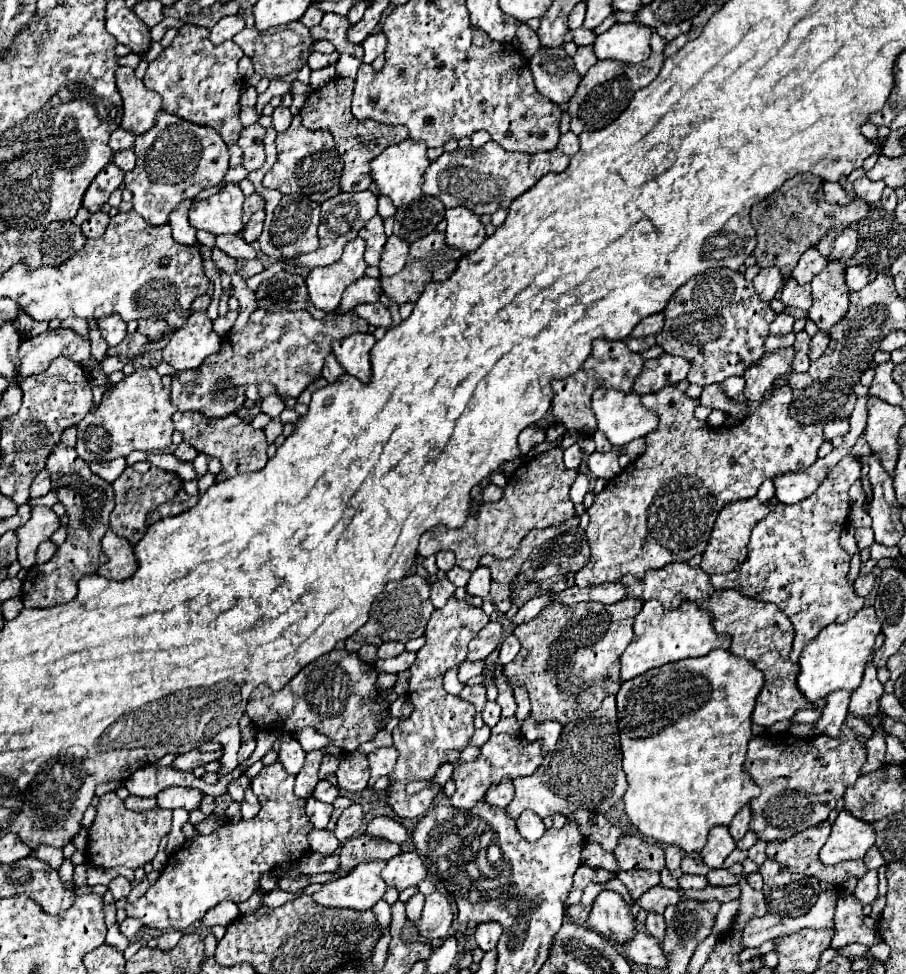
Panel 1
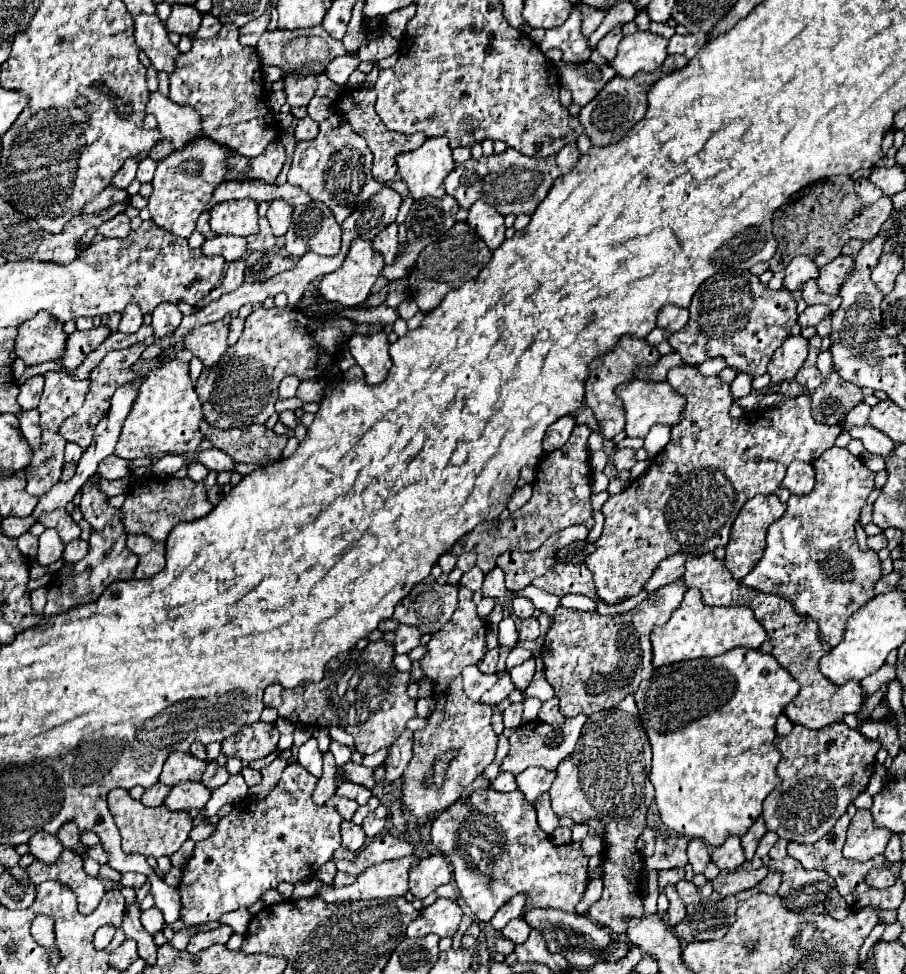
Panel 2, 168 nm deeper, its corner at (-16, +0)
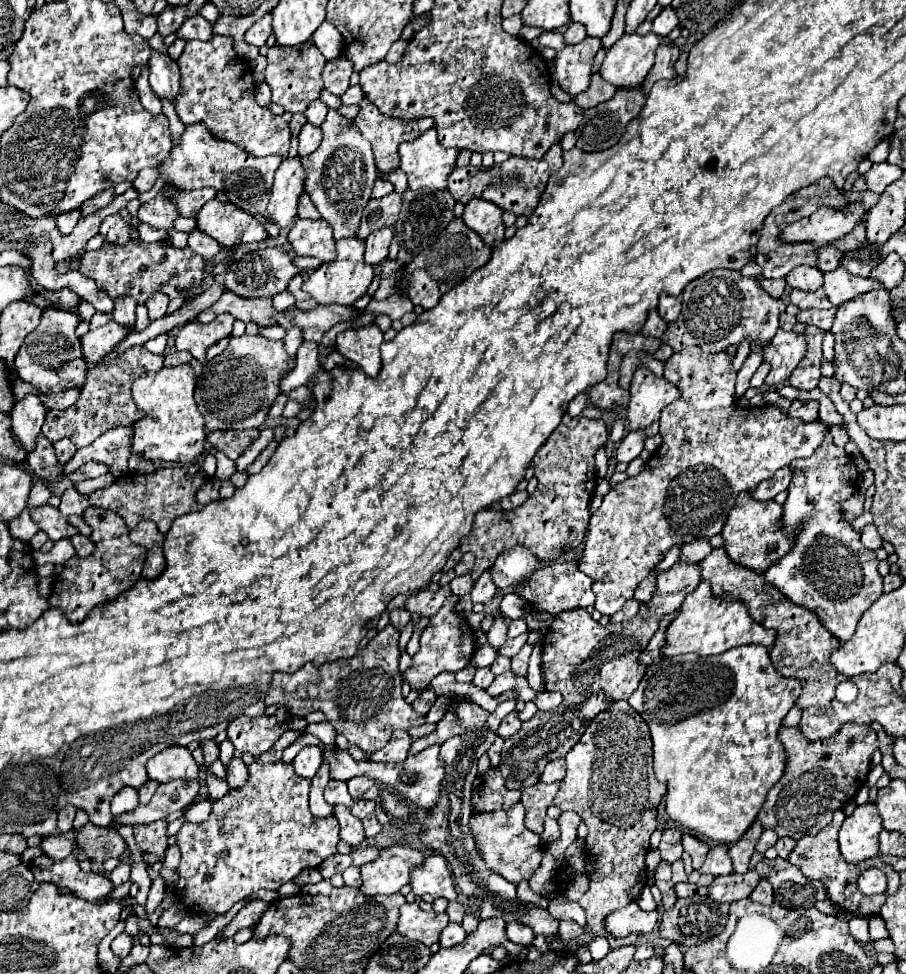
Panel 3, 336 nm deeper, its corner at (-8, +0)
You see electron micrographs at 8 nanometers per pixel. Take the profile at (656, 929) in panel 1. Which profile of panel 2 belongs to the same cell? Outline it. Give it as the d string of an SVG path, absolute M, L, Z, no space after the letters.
M666 886L664 888L664 894L668 896L668 900L670 900L670 908L668 908L668 924L670 924L670 928L676 928L682 920L684 920L684 916L686 916L686 906L680 902L680 898L676 896L676 888L674 886Z

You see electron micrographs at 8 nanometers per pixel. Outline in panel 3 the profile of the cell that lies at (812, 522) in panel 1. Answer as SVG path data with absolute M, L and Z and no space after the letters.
M826 434L810 458L798 458L790 468L792 482L788 486L782 522L786 532L798 530L798 536L792 552L772 564L764 572L764 578L794 604L816 612L822 626L846 642L854 636L860 616L882 594L876 554L864 548L860 532L842 520L842 502L856 492L860 474L852 458L832 442L830 434Z

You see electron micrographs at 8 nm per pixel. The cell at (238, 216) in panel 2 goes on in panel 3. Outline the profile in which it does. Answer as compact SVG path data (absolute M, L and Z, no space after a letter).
M216 198L204 204L196 214L196 226L226 250L238 248L240 244L264 242L268 238L266 228L256 218L234 204Z

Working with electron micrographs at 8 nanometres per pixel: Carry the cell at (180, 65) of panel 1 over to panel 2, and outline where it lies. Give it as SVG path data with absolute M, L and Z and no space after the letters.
M234 24L222 26L214 38L194 40L190 52L176 56L176 66L170 72L170 100L176 104L192 106L200 114L202 132L214 142L238 150L240 156L256 156L280 134L280 128L266 106L262 64L258 66L258 56L252 46L242 46L238 42L238 26Z

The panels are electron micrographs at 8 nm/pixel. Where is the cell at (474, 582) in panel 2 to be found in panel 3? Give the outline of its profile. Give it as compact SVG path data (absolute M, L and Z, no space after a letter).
M470 574L456 576L456 578L450 582L450 588L452 588L452 594L456 594L456 596L470 594L470 590L472 590L472 578L470 578Z

